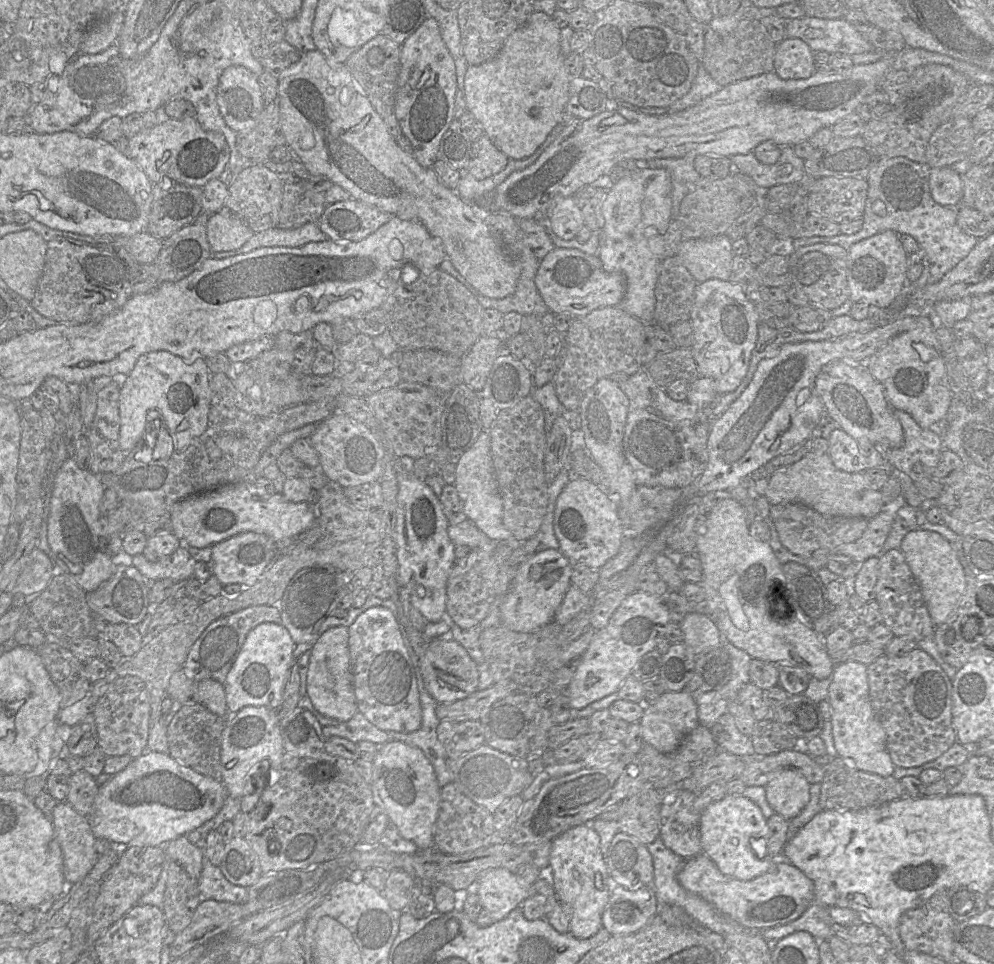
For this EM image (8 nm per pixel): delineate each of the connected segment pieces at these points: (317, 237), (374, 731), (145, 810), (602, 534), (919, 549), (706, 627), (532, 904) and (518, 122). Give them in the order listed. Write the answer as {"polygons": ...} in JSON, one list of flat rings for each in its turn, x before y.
{"polygons":[[[308,222,295,229,279,229,275,226,253,233,252,237,236,250,212,253,212,257,223,259,246,254,262,247,300,247,308,242,319,242,326,239,327,236,319,229,317,222]],[[359,711,348,721,330,726,322,726,321,734,324,740,329,737,341,737,353,743,369,741,378,746,389,741,388,732,378,729]],[[146,750,120,772,99,786,93,809,88,816,91,831,96,838,103,838,116,846,165,846,171,840,196,830,213,818,223,806,227,791,221,780,204,776,191,768,180,765,169,754]],[[580,477,569,480,558,495,553,530,559,542,559,551,572,567,581,563,592,569,600,569,617,554,623,540,616,502,595,484]],[[922,529,908,532,899,550,921,588,932,622,935,626,942,624,958,606,968,583,956,551,941,534]],[[692,612,680,622,683,643,695,655,722,645,722,637,713,620,705,613]],[[538,878,529,887,529,896,521,907,527,920,537,920,545,918,558,903,553,884]],[[534,11,494,58,480,65,468,65,462,90,467,110,509,159,530,157,565,112,571,76,561,51,560,30,551,17]]]}

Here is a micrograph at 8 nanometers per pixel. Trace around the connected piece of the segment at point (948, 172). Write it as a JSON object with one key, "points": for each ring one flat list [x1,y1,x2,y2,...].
{"points":[[951,167,931,168,929,187,933,199,942,206,958,207,963,197,962,176]]}

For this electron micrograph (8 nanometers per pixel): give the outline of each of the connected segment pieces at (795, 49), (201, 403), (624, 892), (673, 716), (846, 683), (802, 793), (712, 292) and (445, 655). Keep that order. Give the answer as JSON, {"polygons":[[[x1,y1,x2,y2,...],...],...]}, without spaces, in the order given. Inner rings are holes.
{"polygons":[[[785,38,777,43,774,72,782,79,806,79,815,69,813,50,802,39]],[[156,350,151,351,148,353,145,353,141,355,138,360,136,361,134,367,132,370,120,381,120,396,119,396,119,416,120,416,120,430,119,430,119,444,121,449,125,453,129,453,132,451,138,444,141,444,143,441,143,435,146,430,146,426,148,424,148,413,150,410,157,410,159,411,159,418,156,423,162,419,164,425,166,426,167,430,172,436,173,439,173,446,175,452,182,452,184,451,193,441,193,439,199,437,204,433,204,431,209,426,208,423,208,412,211,407,211,391,209,387,209,377,210,377,210,371,206,365,206,359,204,358,197,358,195,359,191,364,187,364,186,361,181,358,180,356,177,356,169,351,165,350],[183,421,188,421,188,427,183,431,178,431,178,425]],[[611,877,609,891,610,897,602,914,602,927,612,936,637,932,657,915,654,886,625,889]],[[685,690,666,691,655,701,645,704,639,721,641,735,645,744,661,753,668,754,677,750,685,736,699,724,694,697]],[[856,661,835,664,830,676,827,700,831,706,830,722,837,756,848,760,859,770,883,777,890,776,895,765,886,748,884,728,871,706,867,665]],[[782,769,764,787,767,802,774,813,791,820,807,804,809,786,801,773,793,769]],[[709,279,698,283,695,288,690,321,693,330,691,350,700,377,710,378,719,395,734,391,747,373,752,351,757,341,759,320,755,302,745,294,740,284,720,279]],[[430,640,420,658,420,670,425,688,437,704,464,699,477,690,477,664,466,649,455,640]]]}

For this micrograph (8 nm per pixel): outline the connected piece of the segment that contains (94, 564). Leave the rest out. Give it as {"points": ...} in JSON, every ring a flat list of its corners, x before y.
{"points":[[68,457,59,469,50,498,47,540,55,562,63,574,72,578,86,593,96,590,114,572,112,557,105,552,99,503,105,486,100,476,81,469]]}

